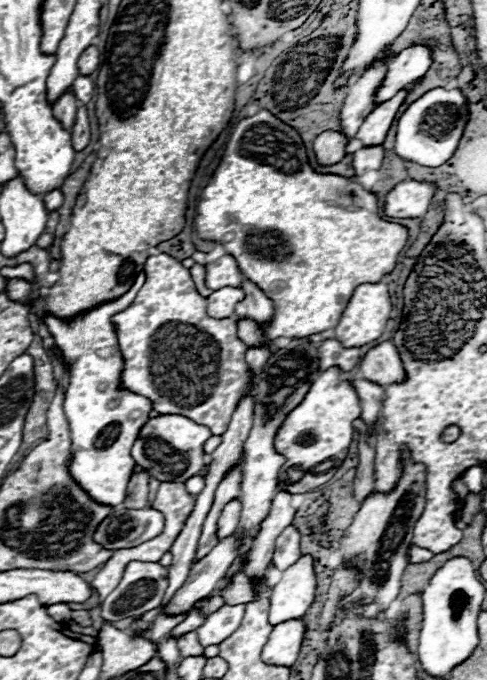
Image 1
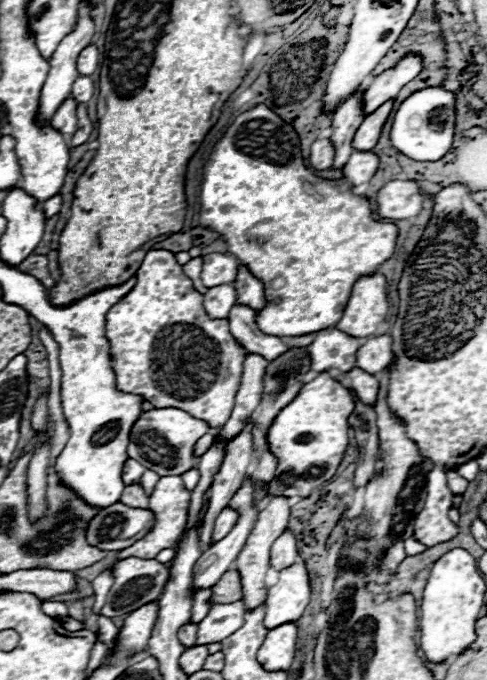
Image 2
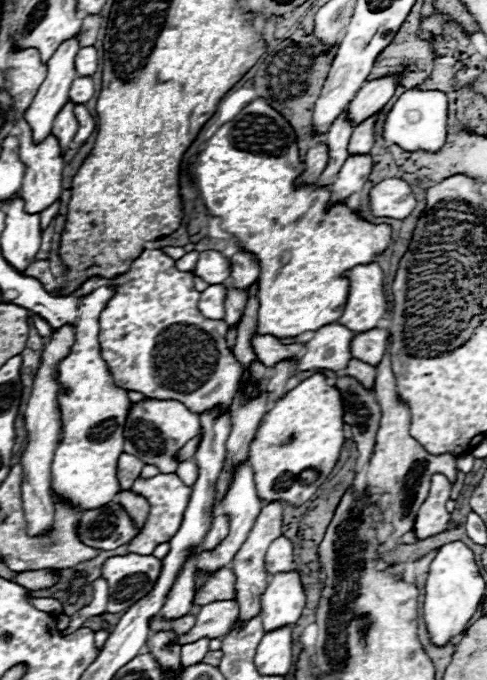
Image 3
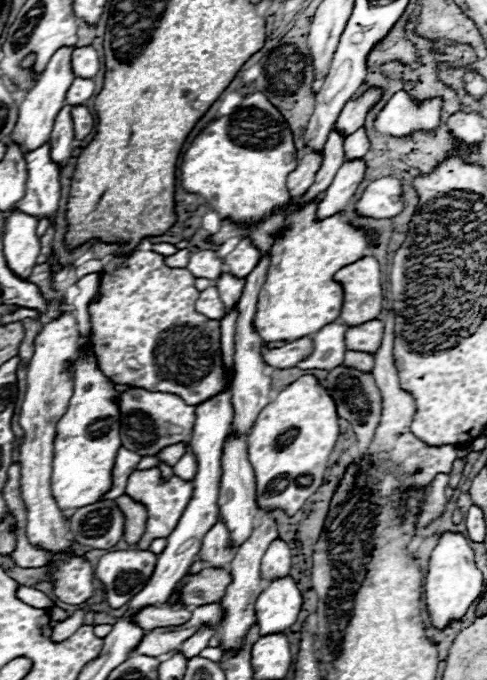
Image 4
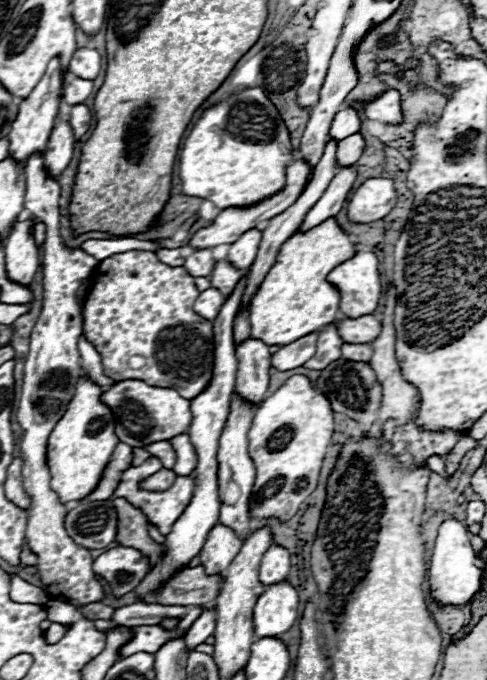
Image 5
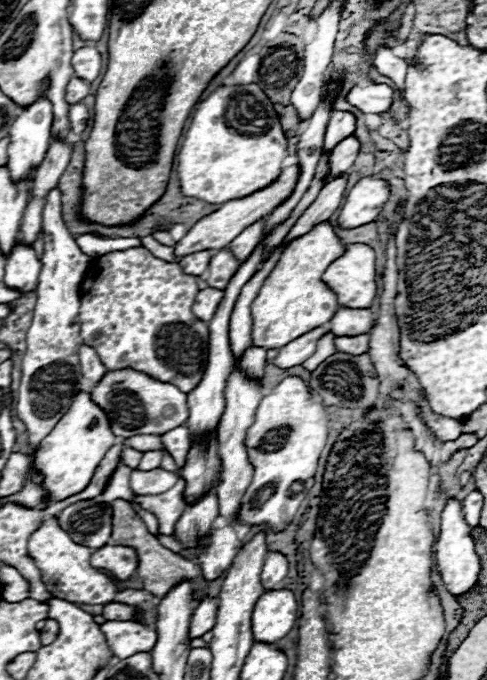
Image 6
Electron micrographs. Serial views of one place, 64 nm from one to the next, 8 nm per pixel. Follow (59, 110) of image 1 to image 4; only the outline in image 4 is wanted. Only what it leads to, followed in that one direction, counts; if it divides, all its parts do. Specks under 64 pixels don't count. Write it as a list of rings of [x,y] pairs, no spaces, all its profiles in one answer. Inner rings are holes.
[[[66,104],[56,120],[54,120],[54,130],[50,134],[50,146],[52,146],[52,160],[56,160],[60,166],[64,166],[68,162],[68,158],[72,156],[72,140],[74,140],[74,122],[72,122],[72,114],[70,114],[72,106]]]

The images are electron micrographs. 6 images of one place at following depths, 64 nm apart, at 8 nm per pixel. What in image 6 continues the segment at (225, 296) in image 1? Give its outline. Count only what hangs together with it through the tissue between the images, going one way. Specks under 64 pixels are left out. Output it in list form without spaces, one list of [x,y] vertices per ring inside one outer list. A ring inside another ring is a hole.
[[[204,288],[204,290],[200,290],[196,300],[194,300],[194,306],[192,306],[196,318],[200,318],[204,322],[210,322],[210,318],[214,316],[222,296],[224,296],[224,292],[218,290],[218,288]]]

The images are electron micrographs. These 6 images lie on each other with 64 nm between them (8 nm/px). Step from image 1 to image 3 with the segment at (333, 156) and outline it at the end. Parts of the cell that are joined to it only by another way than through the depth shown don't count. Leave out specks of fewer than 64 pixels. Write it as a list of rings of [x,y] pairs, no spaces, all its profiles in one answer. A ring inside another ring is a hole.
[[[326,142],[314,144],[314,146],[306,152],[304,174],[298,178],[298,182],[302,182],[302,184],[312,184],[312,182],[322,174],[322,170],[326,168],[328,156],[330,156],[330,150],[328,150]]]

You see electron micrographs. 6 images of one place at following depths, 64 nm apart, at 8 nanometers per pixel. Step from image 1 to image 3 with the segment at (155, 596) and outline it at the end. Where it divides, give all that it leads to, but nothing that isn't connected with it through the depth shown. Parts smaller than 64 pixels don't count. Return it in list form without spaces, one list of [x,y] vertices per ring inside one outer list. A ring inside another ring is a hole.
[[[126,554],[108,558],[102,576],[110,586],[110,600],[106,612],[126,612],[138,598],[144,598],[156,584],[162,572],[162,562],[154,556]]]

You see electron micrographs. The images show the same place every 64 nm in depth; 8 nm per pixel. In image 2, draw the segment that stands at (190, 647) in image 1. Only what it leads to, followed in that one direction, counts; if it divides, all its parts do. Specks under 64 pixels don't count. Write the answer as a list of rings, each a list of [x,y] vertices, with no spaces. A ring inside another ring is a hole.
[[[184,624],[178,630],[178,638],[184,648],[196,646],[196,624]]]

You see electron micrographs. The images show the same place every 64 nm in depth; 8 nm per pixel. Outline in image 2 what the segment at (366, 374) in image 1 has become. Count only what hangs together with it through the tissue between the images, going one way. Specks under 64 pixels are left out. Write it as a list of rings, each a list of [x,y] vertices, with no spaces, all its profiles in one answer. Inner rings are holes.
[[[388,334],[384,336],[372,336],[366,340],[366,344],[358,350],[358,366],[366,370],[368,374],[380,374],[382,370],[392,370],[392,338]]]

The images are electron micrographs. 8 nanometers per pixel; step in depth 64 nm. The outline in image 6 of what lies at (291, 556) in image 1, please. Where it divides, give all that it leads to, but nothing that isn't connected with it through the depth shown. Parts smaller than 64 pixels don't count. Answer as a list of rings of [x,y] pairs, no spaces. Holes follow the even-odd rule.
[[[268,552],[260,574],[264,590],[278,588],[280,582],[286,578],[286,574],[288,574],[288,558],[282,552]]]

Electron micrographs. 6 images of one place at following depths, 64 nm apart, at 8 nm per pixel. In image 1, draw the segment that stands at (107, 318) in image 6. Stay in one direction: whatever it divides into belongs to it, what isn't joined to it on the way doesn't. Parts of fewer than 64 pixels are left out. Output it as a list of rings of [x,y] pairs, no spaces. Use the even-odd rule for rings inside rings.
[[[168,254],[150,256],[144,264],[144,272],[148,280],[138,292],[134,304],[114,316],[114,322],[118,324],[120,352],[126,362],[122,386],[150,398],[158,414],[182,414],[202,426],[210,426],[210,432],[214,436],[222,436],[226,432],[226,426],[230,424],[238,402],[250,390],[250,368],[244,360],[246,344],[238,338],[236,318],[228,318],[226,322],[210,318],[206,314],[206,298],[196,292],[188,268],[184,268],[176,258]]]

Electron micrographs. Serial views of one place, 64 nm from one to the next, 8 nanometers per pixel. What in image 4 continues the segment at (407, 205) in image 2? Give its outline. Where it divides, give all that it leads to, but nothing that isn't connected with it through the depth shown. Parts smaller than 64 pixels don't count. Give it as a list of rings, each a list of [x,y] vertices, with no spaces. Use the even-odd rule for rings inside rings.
[[[386,176],[374,180],[358,202],[358,212],[370,218],[394,218],[404,210],[402,182]]]

